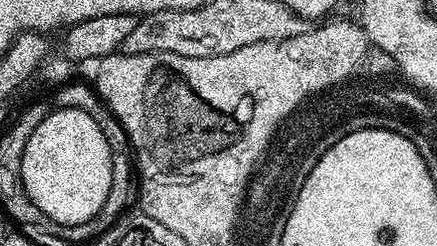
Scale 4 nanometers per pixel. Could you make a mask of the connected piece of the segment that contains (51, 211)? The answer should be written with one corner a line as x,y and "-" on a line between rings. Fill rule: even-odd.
78,108
48,114
46,120
42,120
34,132
30,132
30,140
26,140
26,148
22,152
22,184
30,200
34,200
34,204
38,204
38,208
42,208
50,220
67,226
86,224
86,220
90,220
106,204
106,196
110,196
112,187
112,149
102,128

